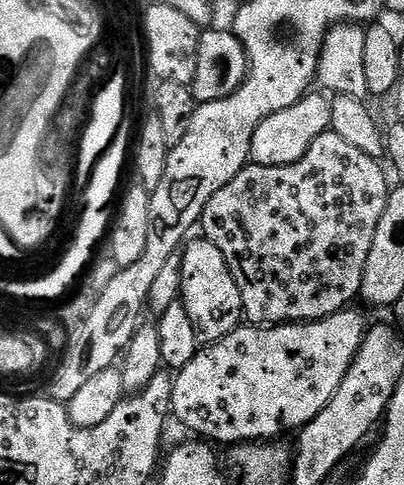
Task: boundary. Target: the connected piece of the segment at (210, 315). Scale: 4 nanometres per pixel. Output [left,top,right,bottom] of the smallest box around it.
[179,238,244,345]

